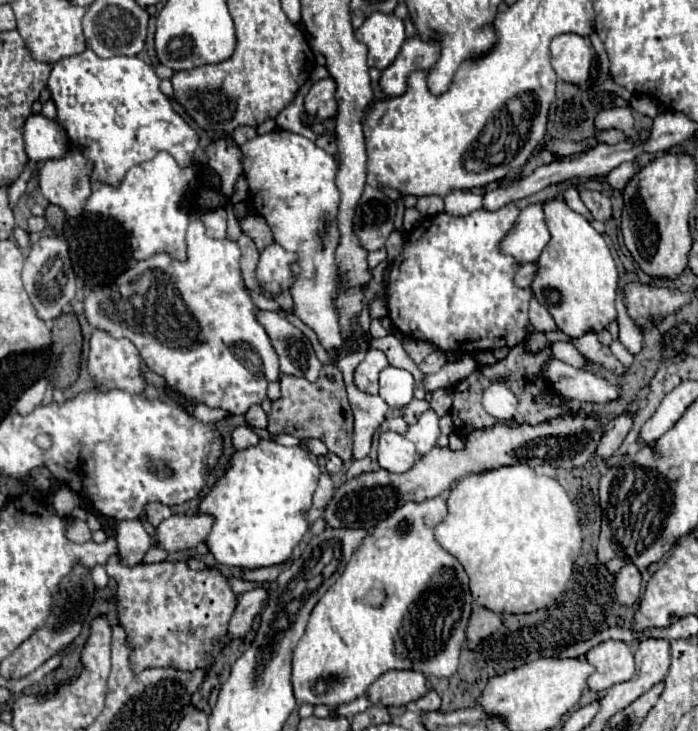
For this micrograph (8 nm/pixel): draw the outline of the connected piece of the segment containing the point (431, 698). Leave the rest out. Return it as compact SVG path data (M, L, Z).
M428 690L426 696L422 696L418 702L416 702L418 710L422 712L434 712L434 710L440 710L440 696L434 692L434 690Z

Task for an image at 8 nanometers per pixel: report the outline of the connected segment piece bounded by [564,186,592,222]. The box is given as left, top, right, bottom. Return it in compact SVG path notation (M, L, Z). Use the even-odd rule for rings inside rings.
M570 186L568 190L566 190L566 194L564 194L564 200L566 200L566 204L574 210L574 212L578 212L578 214L582 214L588 222L592 222L592 214L586 210L586 206L582 204L582 200L580 200L580 196L578 196L578 192Z

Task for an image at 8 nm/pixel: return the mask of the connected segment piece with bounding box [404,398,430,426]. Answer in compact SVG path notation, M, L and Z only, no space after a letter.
M414 398L414 400L404 408L404 420L406 420L406 424L412 426L428 406L430 406L430 404L428 404L426 400L416 400L416 398Z

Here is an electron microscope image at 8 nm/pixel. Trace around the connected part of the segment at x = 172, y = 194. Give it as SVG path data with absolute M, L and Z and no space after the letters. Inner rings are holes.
M160 152L156 158L132 166L122 184L118 188L114 186L102 186L96 190L84 204L88 212L96 214L106 214L116 218L130 234L132 234L132 252L136 260L144 260L150 254L156 252L168 252L174 258L184 258L186 254L186 226L190 218L202 218L206 222L206 230L214 238L224 238L226 236L226 210L212 210L208 214L188 214L184 208L182 200L186 192L194 186L196 174L194 168L180 168L174 158L166 152Z

